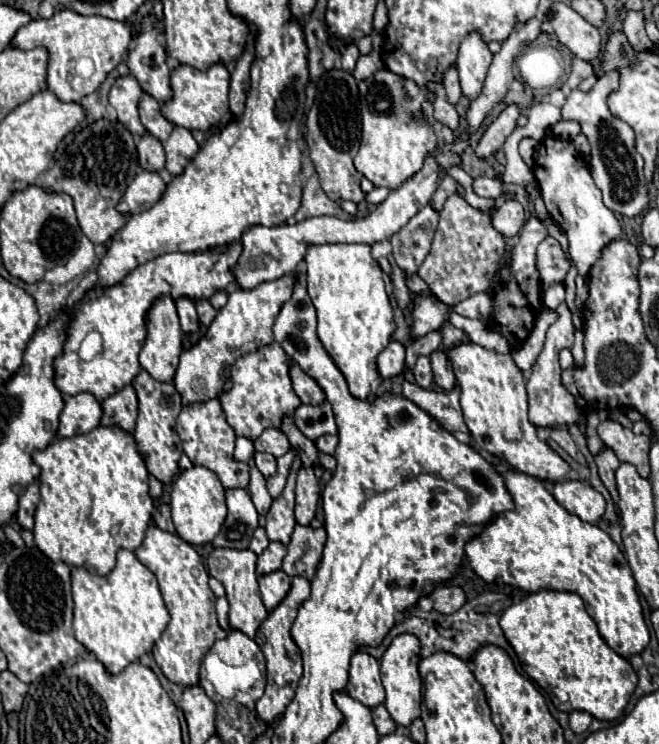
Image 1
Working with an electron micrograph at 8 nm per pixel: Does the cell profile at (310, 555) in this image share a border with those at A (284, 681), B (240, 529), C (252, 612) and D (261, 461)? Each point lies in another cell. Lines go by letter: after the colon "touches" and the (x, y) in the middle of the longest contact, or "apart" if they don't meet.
A: touches (302, 576)
B: apart
C: apart
D: apart

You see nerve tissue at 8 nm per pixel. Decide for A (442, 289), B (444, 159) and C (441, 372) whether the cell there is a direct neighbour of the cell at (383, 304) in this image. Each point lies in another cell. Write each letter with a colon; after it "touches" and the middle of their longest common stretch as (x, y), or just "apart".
A: apart
B: touches (334, 243)
C: apart

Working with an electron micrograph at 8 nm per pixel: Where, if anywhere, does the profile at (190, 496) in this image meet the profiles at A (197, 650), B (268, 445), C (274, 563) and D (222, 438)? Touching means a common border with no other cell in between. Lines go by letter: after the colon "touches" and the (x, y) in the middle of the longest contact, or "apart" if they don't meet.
A: touches (184, 540)
B: apart
C: apart
D: touches (212, 472)

